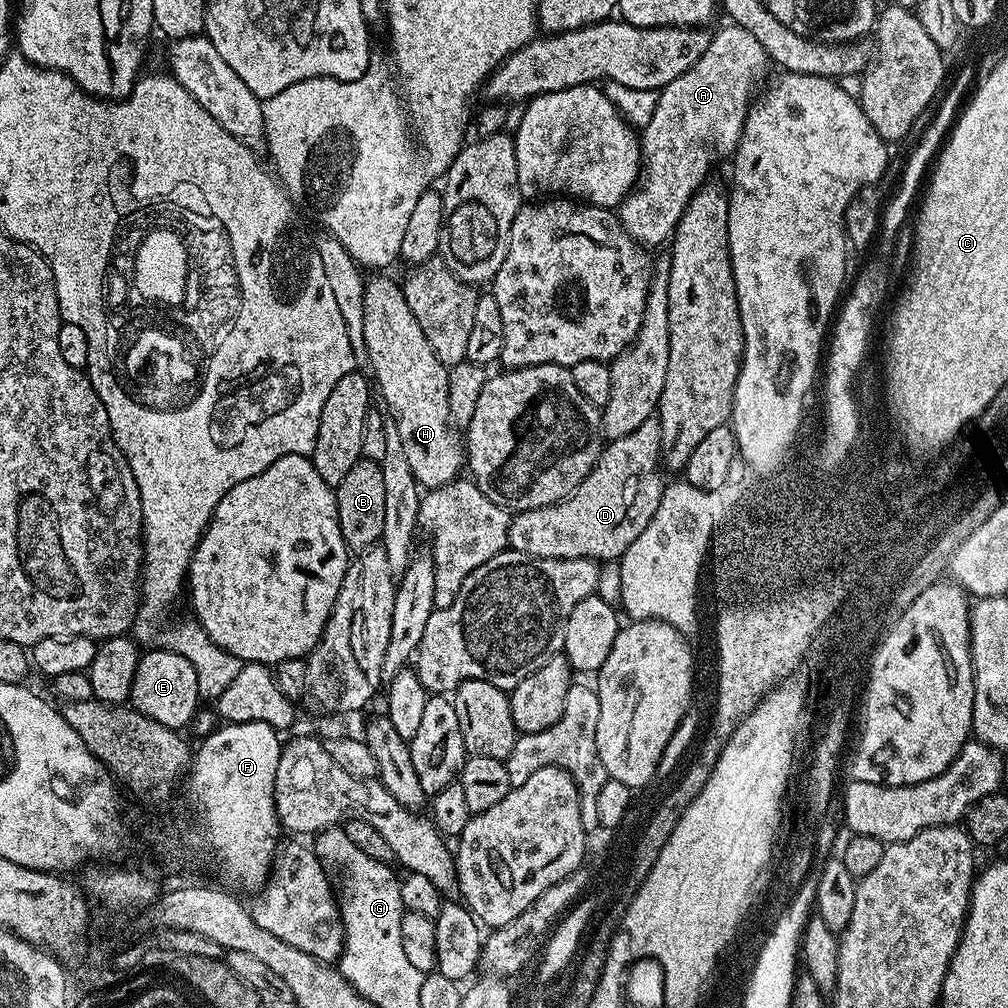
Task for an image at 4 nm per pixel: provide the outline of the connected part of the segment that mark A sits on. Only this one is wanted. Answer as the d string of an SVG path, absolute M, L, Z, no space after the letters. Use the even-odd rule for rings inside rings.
M728 22L725 23L725 28L716 28L712 35L712 41L710 46L707 47L706 52L702 54L700 58L684 74L679 74L678 78L670 82L664 88L660 89L656 98L656 105L654 106L654 114L650 117L650 122L639 133L640 138L640 154L642 157L642 175L639 177L638 183L628 193L623 202L618 205L618 215L620 217L621 224L624 225L625 230L634 237L637 244L643 244L645 246L653 246L652 244L660 244L669 239L675 233L678 222L682 218L682 214L693 193L700 188L701 184L705 183L708 171L711 170L712 164L716 164L719 160L727 161L729 157L735 153L738 142L740 141L740 135L744 132L744 123L748 117L748 110L754 103L754 95L752 91L756 88L756 75L763 70L764 67L769 67L770 61L767 53L764 52L762 46L758 42L758 38L754 38L754 34L750 34L746 30L742 30L737 24Z

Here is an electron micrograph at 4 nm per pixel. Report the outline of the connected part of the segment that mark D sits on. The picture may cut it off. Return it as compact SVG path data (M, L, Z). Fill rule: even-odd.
M653 418L642 422L642 426L638 426L638 430L634 430L630 434L626 434L617 440L608 440L604 448L600 451L598 462L594 466L594 470L590 470L590 474L586 474L586 478L579 484L575 490L569 494L564 500L559 500L557 504L550 506L542 506L541 508L531 508L525 512L517 512L512 516L510 522L510 530L508 531L508 548L514 552L521 552L527 556L534 558L546 558L547 560L594 560L597 562L605 562L610 560L619 561L625 550L646 526L649 525L650 520L654 517L655 511L658 510L659 500L663 496L666 485L665 478L660 477L662 473L662 453L660 447L662 446L662 430L660 429L659 419Z

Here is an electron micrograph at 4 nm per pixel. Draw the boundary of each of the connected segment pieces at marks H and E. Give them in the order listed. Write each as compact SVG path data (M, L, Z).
M384 274L373 276L376 277L373 280L371 277L364 286L364 337L368 364L373 372L371 375L379 399L380 396L384 399L383 407L398 430L398 438L402 440L410 470L419 487L424 490L441 488L457 479L466 464L465 445L461 437L459 440L455 436L457 433L450 418L448 368L440 361L438 354L430 350L430 342L426 342L422 326L418 326L418 318L414 318L406 302L403 287L387 280Z
M153 647L151 651L145 651L136 664L132 679L131 707L146 714L146 718L154 718L154 722L162 722L162 726L167 728L187 729L202 704L198 674L194 674L194 666L190 666L190 662L182 658L182 654L157 647Z

